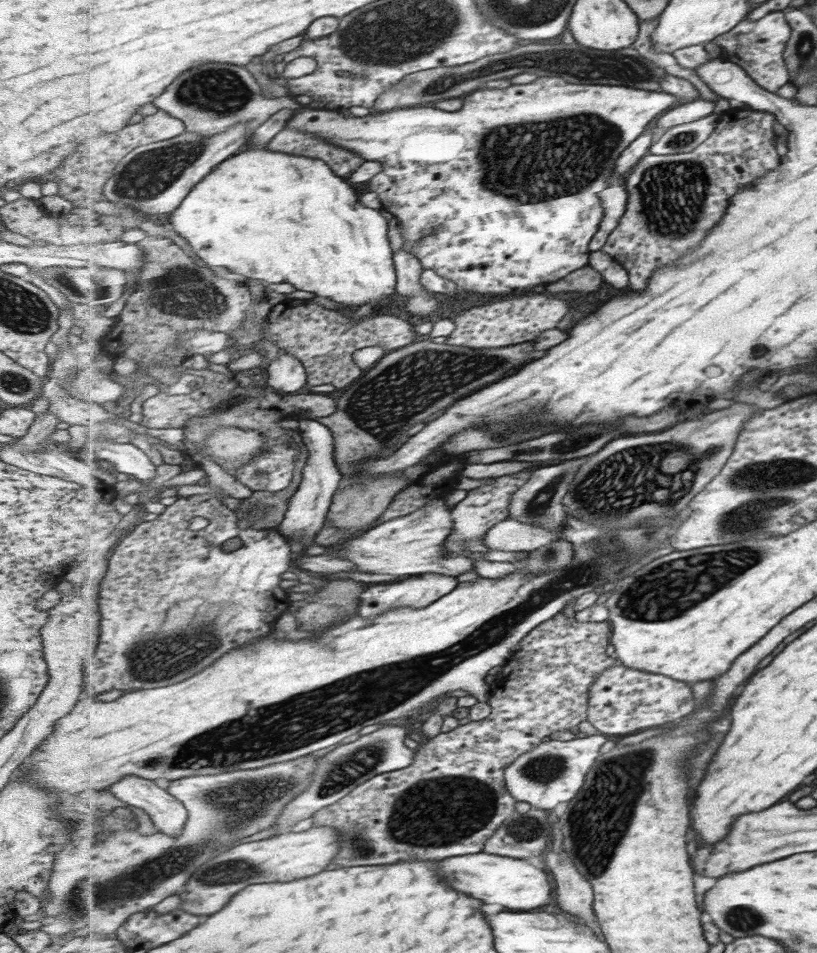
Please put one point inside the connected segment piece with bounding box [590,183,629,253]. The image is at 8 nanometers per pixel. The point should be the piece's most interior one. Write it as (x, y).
(614, 200)

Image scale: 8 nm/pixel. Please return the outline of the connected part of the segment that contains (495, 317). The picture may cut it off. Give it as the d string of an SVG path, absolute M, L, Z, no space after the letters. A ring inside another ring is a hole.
M543 291L529 296L505 298L491 304L480 304L459 312L453 320L457 328L444 339L445 344L467 348L505 348L539 338L545 330L558 328L569 312L570 299L558 298L556 294Z

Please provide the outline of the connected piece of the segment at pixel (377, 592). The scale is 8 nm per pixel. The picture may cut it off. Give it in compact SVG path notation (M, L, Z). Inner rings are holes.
M433 573L409 577L407 582L379 584L361 594L361 614L370 619L379 616L381 610L387 612L397 606L423 608L449 594L457 585L457 578Z

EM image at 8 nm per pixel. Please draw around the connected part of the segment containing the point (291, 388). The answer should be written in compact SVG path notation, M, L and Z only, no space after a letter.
M283 350L268 363L267 386L280 394L299 392L308 385L308 373L299 357Z

